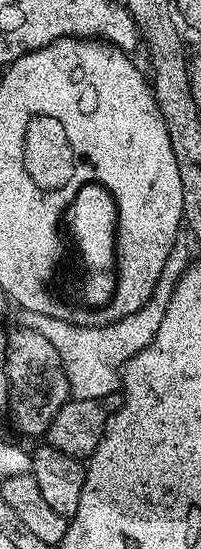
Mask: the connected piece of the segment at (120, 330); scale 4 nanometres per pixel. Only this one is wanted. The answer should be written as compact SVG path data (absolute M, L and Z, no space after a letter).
M167 274L160 275L159 281L151 291L151 297L133 314L112 324L61 326L61 338L47 340L61 358L61 366L67 375L74 399L104 400L109 394L120 391L123 367L127 365L129 358L133 358L151 344L161 326L161 318L165 318L165 306L171 297L172 287L172 277L167 277Z

